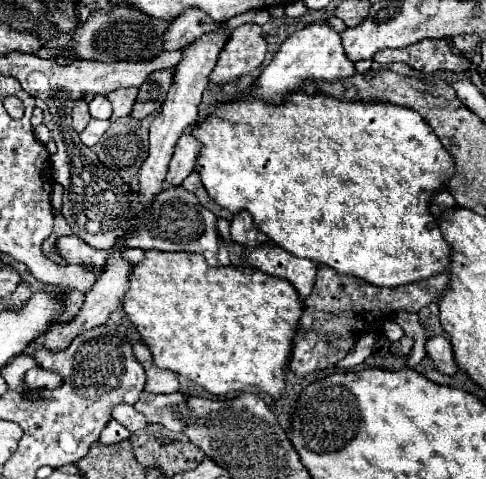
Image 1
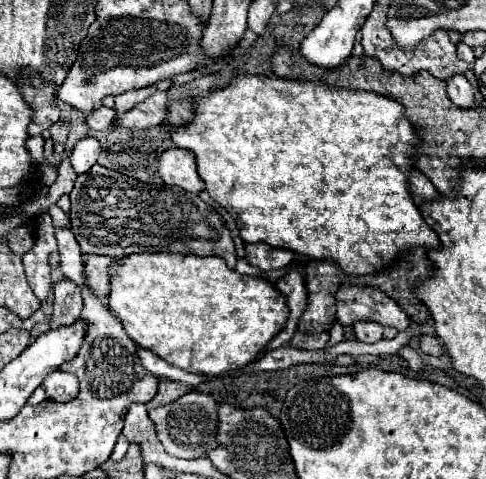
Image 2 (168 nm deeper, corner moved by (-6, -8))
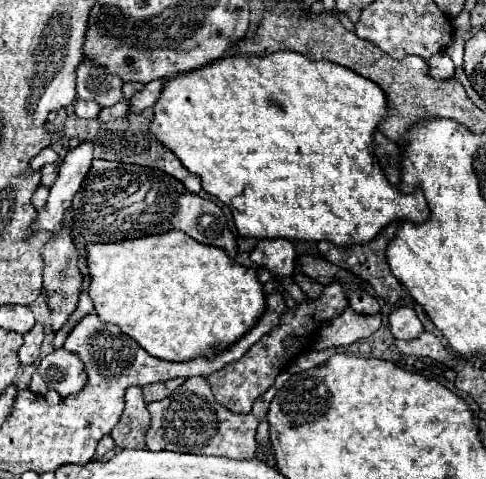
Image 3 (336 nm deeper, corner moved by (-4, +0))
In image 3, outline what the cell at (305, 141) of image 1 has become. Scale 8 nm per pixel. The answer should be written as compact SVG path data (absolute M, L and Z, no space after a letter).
M274 52L272 56L228 56L214 64L202 66L198 70L190 70L188 74L170 78L154 106L154 120L150 126L154 136L166 148L170 148L190 172L202 178L202 188L208 194L222 200L230 210L234 210L234 222L240 236L258 238L258 240L270 240L270 238L288 238L288 240L304 240L304 242L326 240L336 246L348 246L348 244L366 244L374 240L380 234L380 230L386 228L390 222L426 222L430 218L426 200L398 192L386 180L372 152L374 134L378 130L380 120L384 120L386 112L388 112L388 104L386 104L384 90L376 86L372 80L358 76L350 68L336 66L330 62L314 62L296 52Z

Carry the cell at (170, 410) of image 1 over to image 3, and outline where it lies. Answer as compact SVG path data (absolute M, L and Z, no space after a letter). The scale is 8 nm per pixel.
M188 378L172 396L150 402L148 412L152 426L146 434L150 450L172 450L190 454L212 454L228 458L252 458L256 450L256 428L258 420L254 414L234 414L214 400L206 378Z

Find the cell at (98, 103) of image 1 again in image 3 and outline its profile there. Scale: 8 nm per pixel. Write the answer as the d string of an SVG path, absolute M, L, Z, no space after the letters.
M76 100L76 106L74 106L74 110L76 110L76 114L80 116L80 118L98 118L98 114L100 114L100 104L96 104L96 102L86 102L86 100Z

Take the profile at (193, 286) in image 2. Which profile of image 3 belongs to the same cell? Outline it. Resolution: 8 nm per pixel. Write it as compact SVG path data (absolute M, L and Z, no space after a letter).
M172 230L168 234L148 238L86 244L86 248L92 276L90 298L96 314L100 320L120 326L126 336L134 338L148 354L160 360L186 362L198 356L212 360L212 356L236 344L264 314L266 294L256 270L236 264L220 248L200 244L184 232Z

